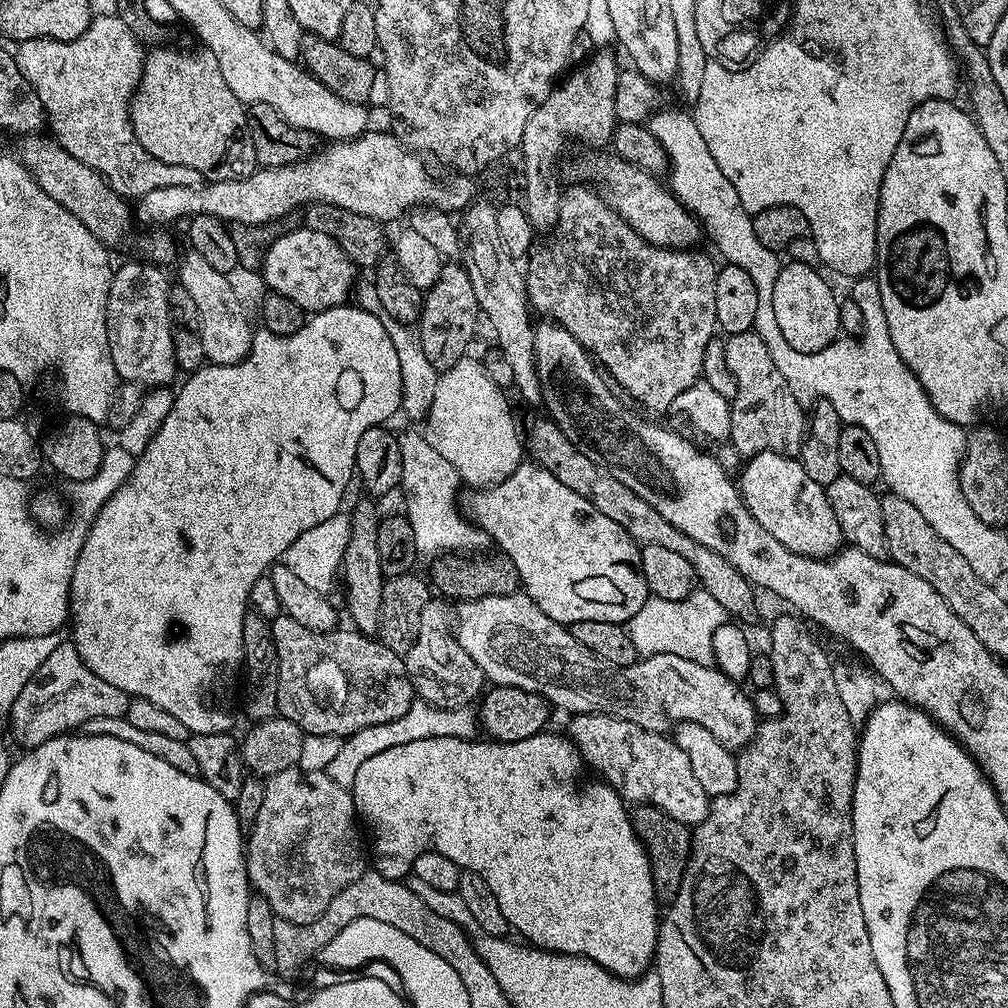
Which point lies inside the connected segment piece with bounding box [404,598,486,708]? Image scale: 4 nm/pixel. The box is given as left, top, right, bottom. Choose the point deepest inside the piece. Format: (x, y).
(442, 674)

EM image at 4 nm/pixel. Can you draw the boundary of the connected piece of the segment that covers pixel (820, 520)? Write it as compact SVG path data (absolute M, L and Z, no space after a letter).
M759 452L756 456L747 457L745 464L748 465L741 470L740 480L738 479L740 497L744 499L748 512L758 522L758 526L762 526L762 530L774 534L774 538L778 538L778 542L782 542L782 546L786 546L786 550L794 554L827 560L840 551L845 543L844 534L838 526L838 518L834 518L825 485L814 482L814 478L806 474L796 456L785 456L782 452Z

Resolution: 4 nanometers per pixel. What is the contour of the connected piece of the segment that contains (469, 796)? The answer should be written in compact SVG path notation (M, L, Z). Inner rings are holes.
M545 730L539 732L537 736L522 738L522 742L510 742L509 744L501 744L487 738L469 738L467 740L463 740L462 738L422 738L418 742L406 742L406 746L393 746L391 750L382 750L382 754L374 754L374 758L368 759L368 761L358 769L358 775L354 777L354 782L352 783L350 791L352 793L352 801L356 804L356 815L362 821L366 832L366 827L368 827L368 832L372 835L372 844L370 840L371 867L382 878L403 881L405 877L411 873L412 863L414 862L414 858L418 858L418 854L422 854L423 852L446 854L446 858L450 858L450 862L457 864L464 872L478 874L478 878L482 878L482 882L486 882L486 886L490 886L490 890L494 890L494 898L498 898L498 907L502 909L502 914L506 914L506 922L508 923L509 929L511 929L513 933L521 932L521 934L524 935L521 937L523 937L527 943L538 948L544 948L548 952L565 952L571 956L585 956L587 960L593 960L595 964L602 966L607 972L621 978L635 978L637 976L643 976L645 972L649 971L650 965L653 963L656 955L656 939L660 934L662 908L656 899L652 867L648 861L644 843L636 836L636 831L632 825L629 805L614 789L612 789L612 787L610 787L609 784L604 783L603 780L593 775L588 765L585 764L584 759L580 756L579 750L574 747L567 735L560 734L560 736L555 736L555 734L552 733L552 730Z

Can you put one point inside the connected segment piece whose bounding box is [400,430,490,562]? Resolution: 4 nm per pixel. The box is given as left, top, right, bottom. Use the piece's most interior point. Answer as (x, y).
(430, 485)

